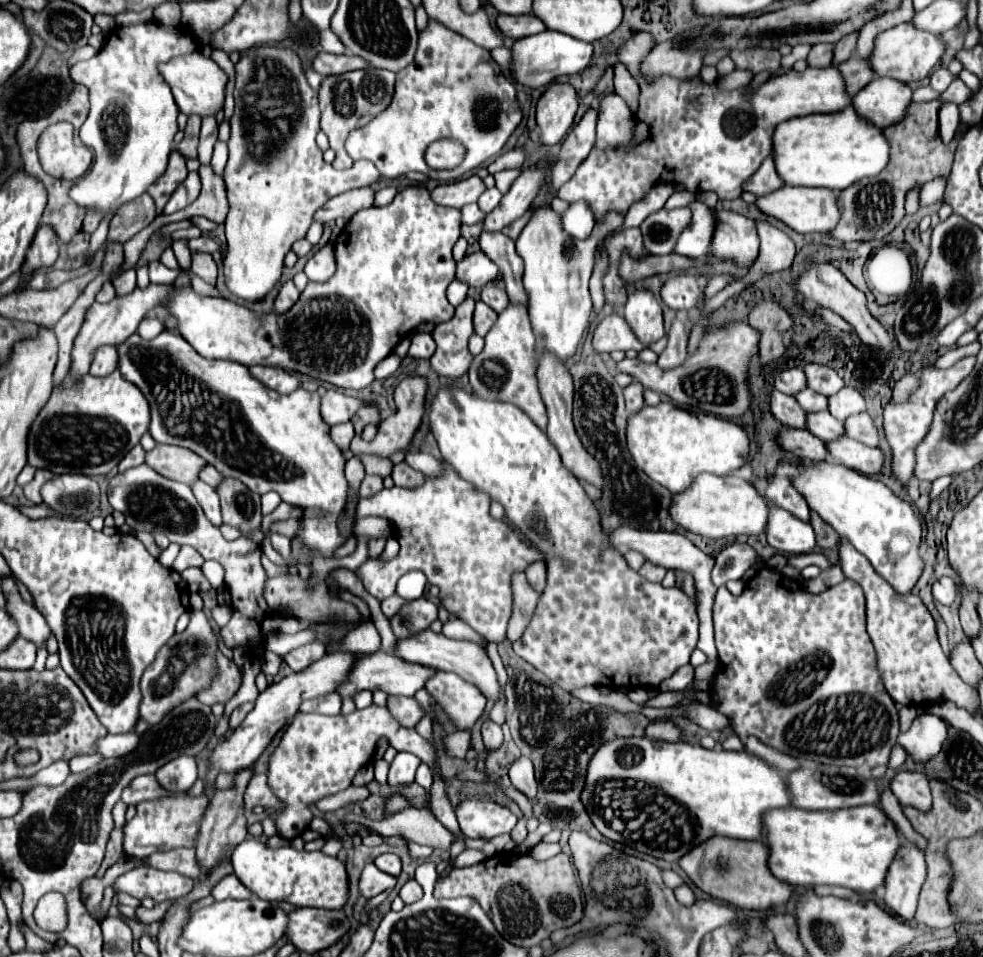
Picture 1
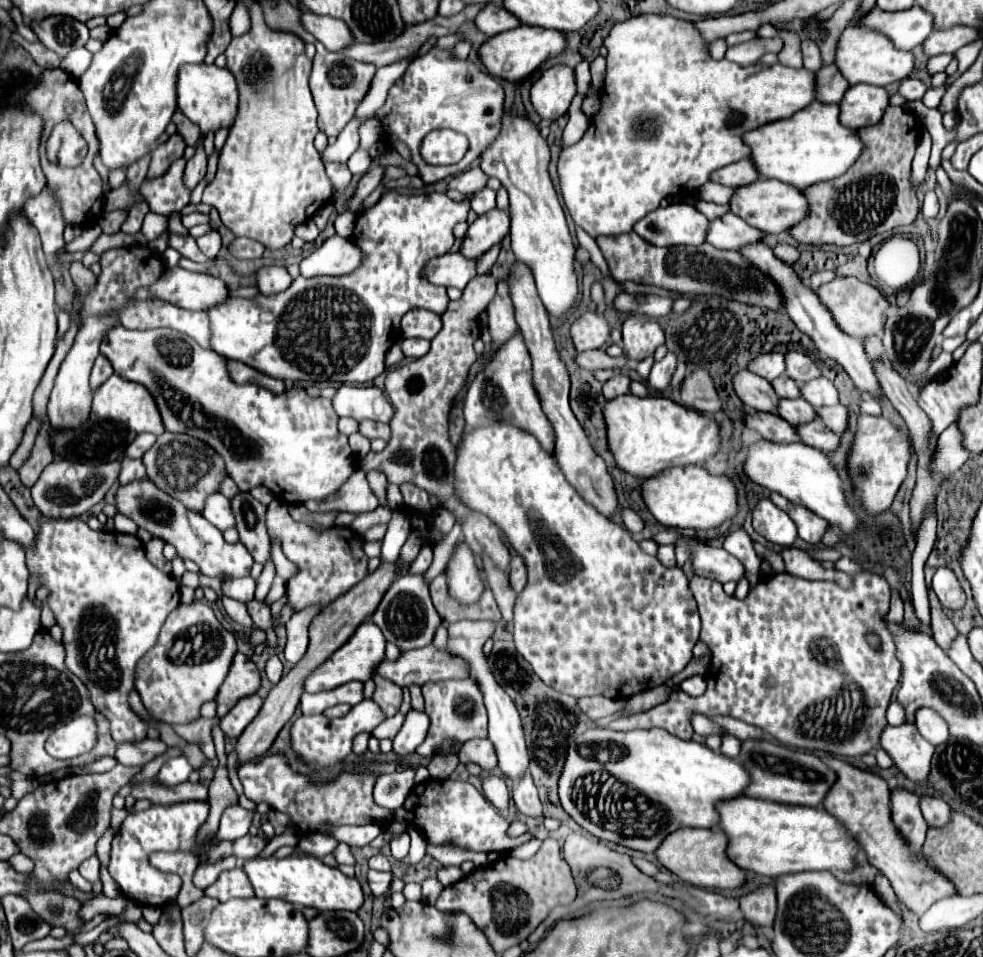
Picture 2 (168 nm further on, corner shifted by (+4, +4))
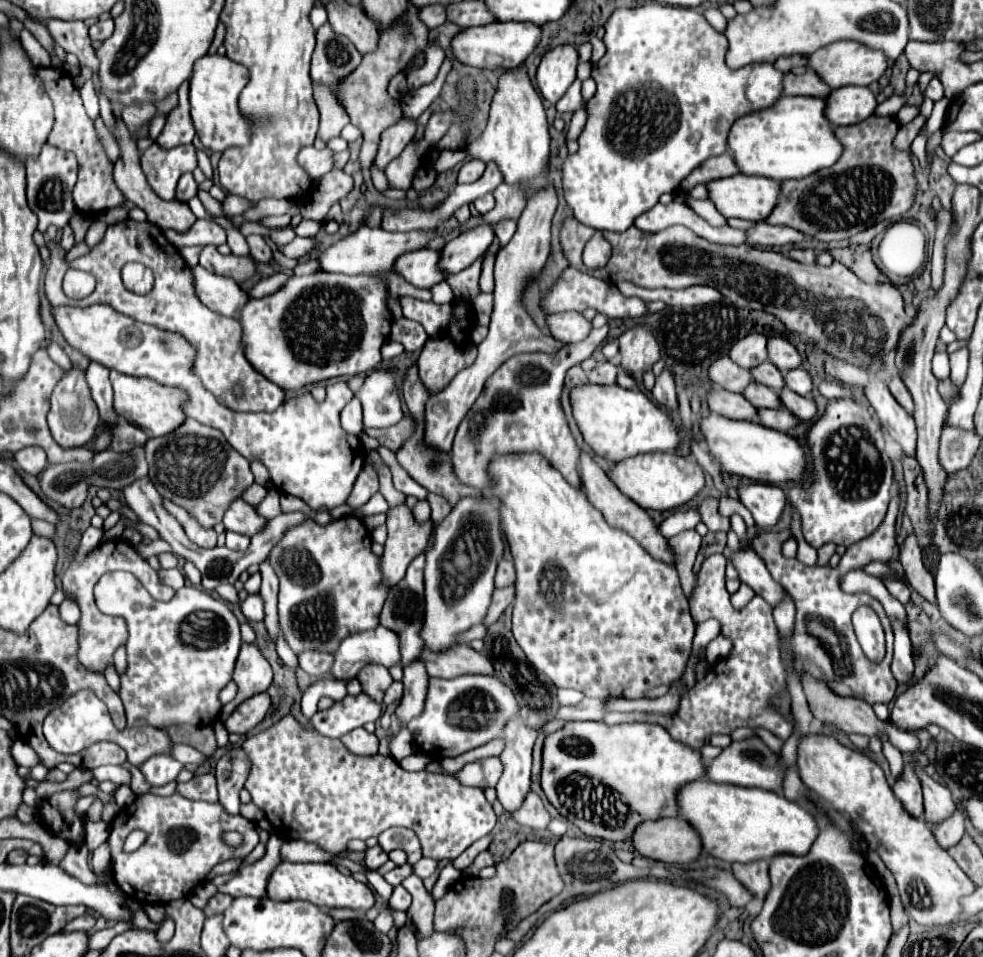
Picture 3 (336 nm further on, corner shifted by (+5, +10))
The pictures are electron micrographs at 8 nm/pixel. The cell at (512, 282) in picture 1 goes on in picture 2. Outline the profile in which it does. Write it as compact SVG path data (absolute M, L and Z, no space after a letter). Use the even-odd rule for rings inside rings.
M515 263L509 269L509 279L511 279L511 297L515 303L515 319L517 325L521 329L521 335L525 339L527 349L531 351L531 359L533 359L533 381L535 381L535 389L541 397L541 405L549 417L549 421L553 423L555 429L555 459L561 467L561 471L565 473L565 479L577 489L577 493L587 499L589 505L593 505L601 515L605 517L613 517L617 513L617 493L613 487L613 479L607 473L605 461L593 451L593 447L589 445L589 439L583 431L583 427L579 425L579 421L575 419L571 407L569 407L569 373L563 365L563 361L557 355L555 343L553 343L553 335L551 335L551 325L549 325L549 317L547 311L537 295L535 289L535 281L533 275L529 271L529 267L525 263Z

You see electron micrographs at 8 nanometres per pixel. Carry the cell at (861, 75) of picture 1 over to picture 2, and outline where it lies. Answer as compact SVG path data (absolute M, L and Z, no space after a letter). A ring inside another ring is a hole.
M825 65L815 73L815 99L821 103L839 103L849 83L835 65Z

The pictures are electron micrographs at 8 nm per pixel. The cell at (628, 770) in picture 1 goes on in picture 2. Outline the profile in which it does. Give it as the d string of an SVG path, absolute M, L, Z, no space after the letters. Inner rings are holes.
M587 729L569 743L557 787L563 809L585 831L603 841L611 841L643 853L653 853L671 831L681 827L715 827L719 819L715 803L741 795L747 785L749 775L743 765L721 753L713 753L707 745L683 741L663 729Z

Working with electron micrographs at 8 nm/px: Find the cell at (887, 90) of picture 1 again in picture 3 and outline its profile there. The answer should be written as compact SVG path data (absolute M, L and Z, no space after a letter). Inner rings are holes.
M848 85L834 89L826 99L826 117L832 125L852 125L874 115L876 95L868 87Z

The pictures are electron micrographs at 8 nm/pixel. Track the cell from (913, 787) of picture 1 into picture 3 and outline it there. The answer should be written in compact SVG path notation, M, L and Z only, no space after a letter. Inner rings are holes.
M958 809L946 819L946 821L940 821L938 825L930 825L936 841L940 847L948 849L950 845L956 845L964 833L964 817L962 813L958 813Z

